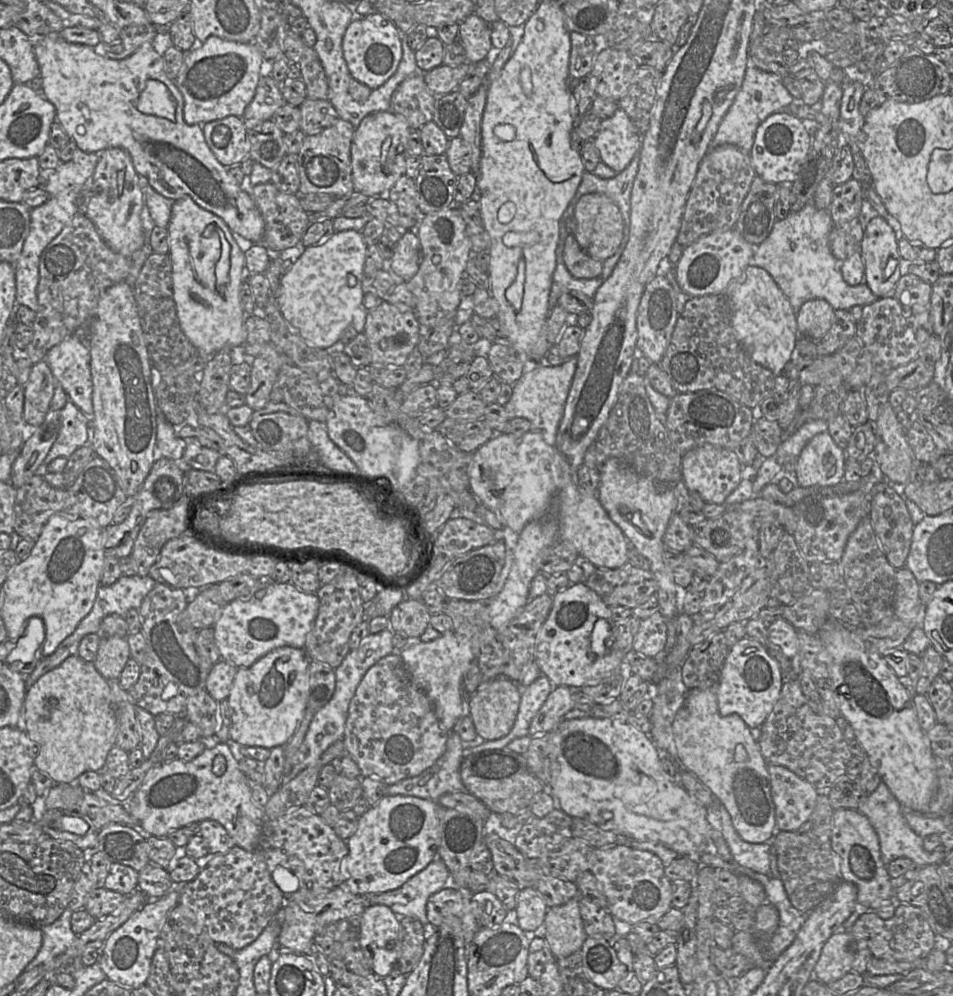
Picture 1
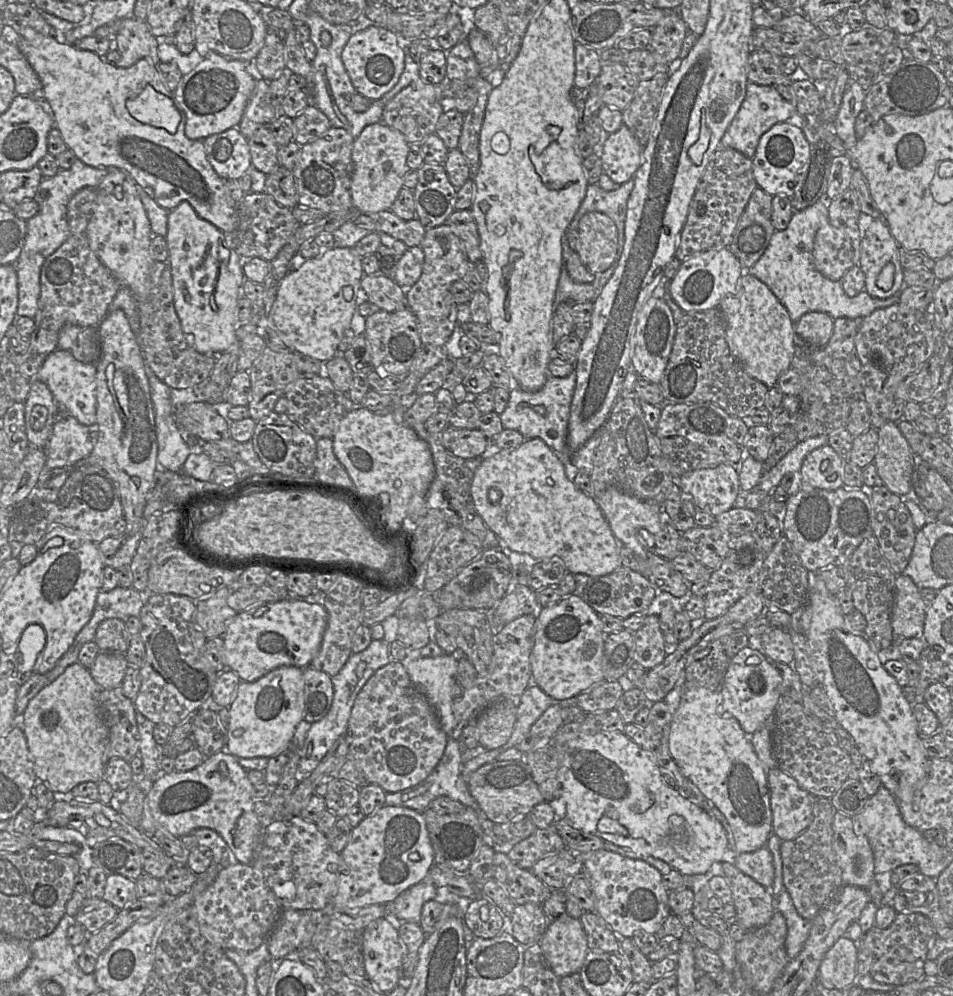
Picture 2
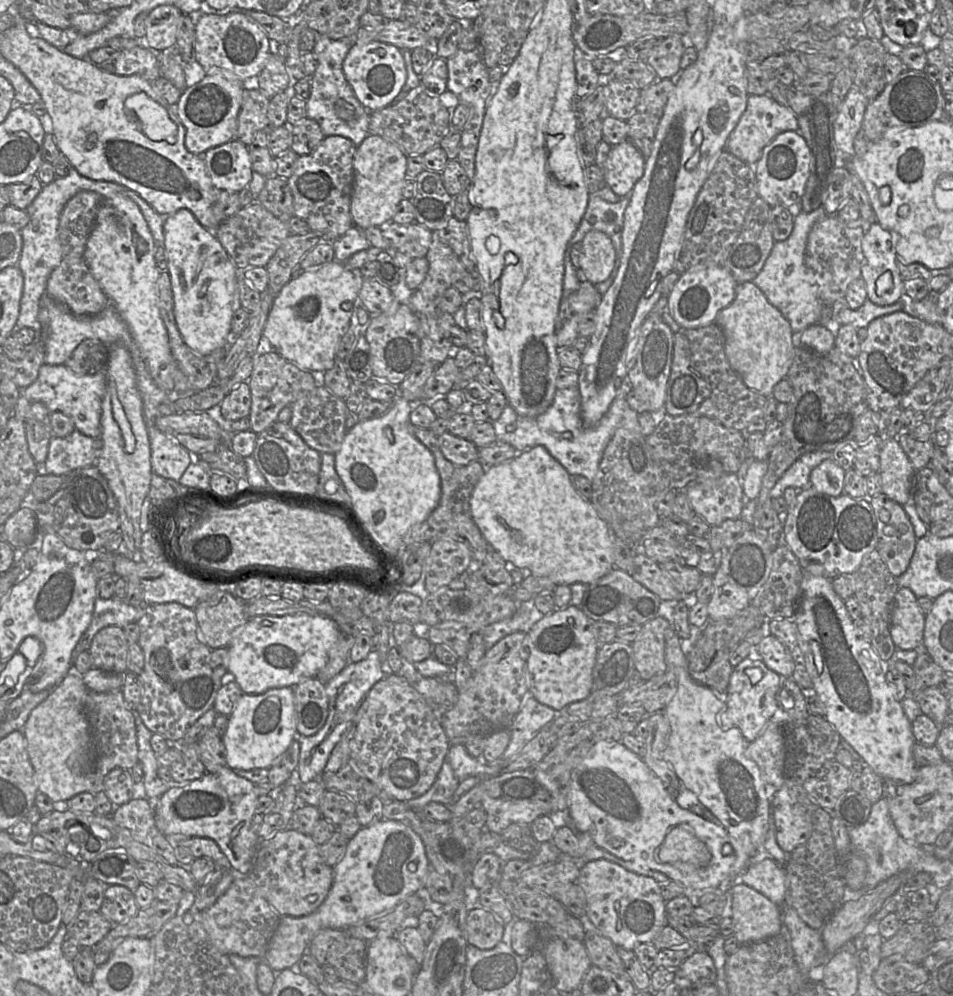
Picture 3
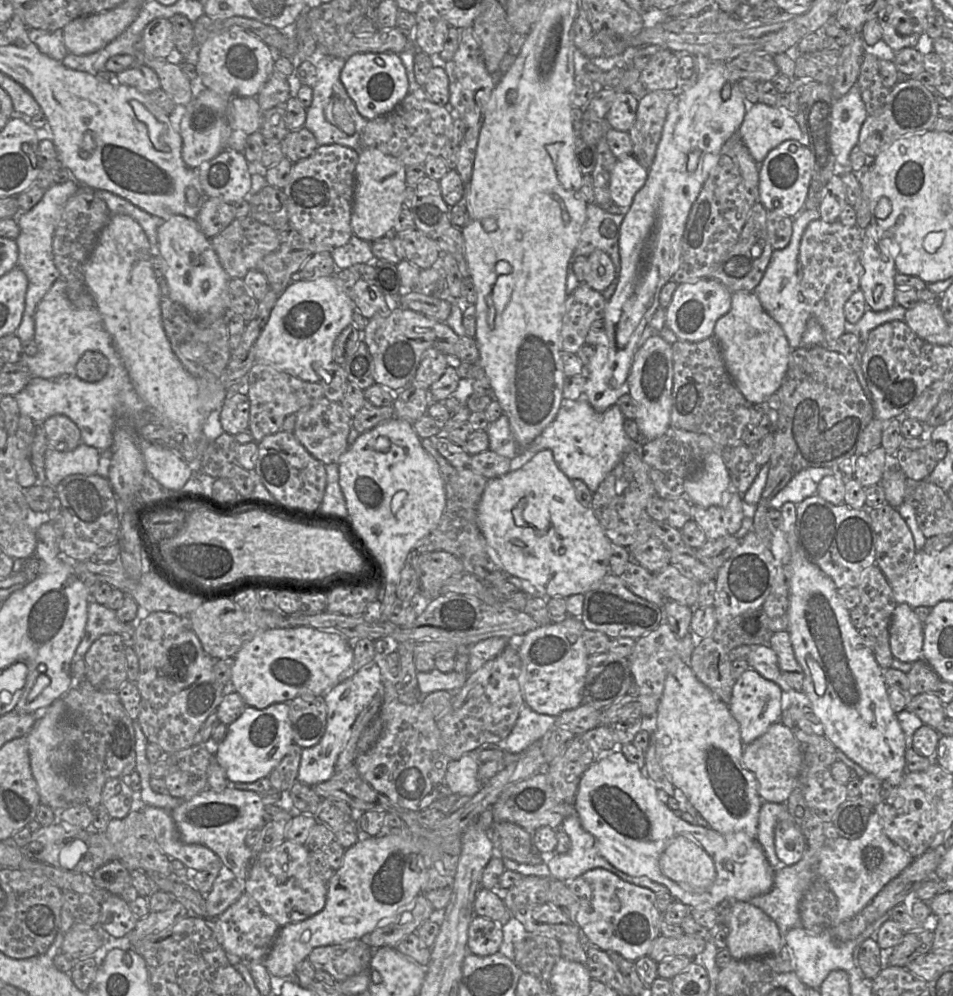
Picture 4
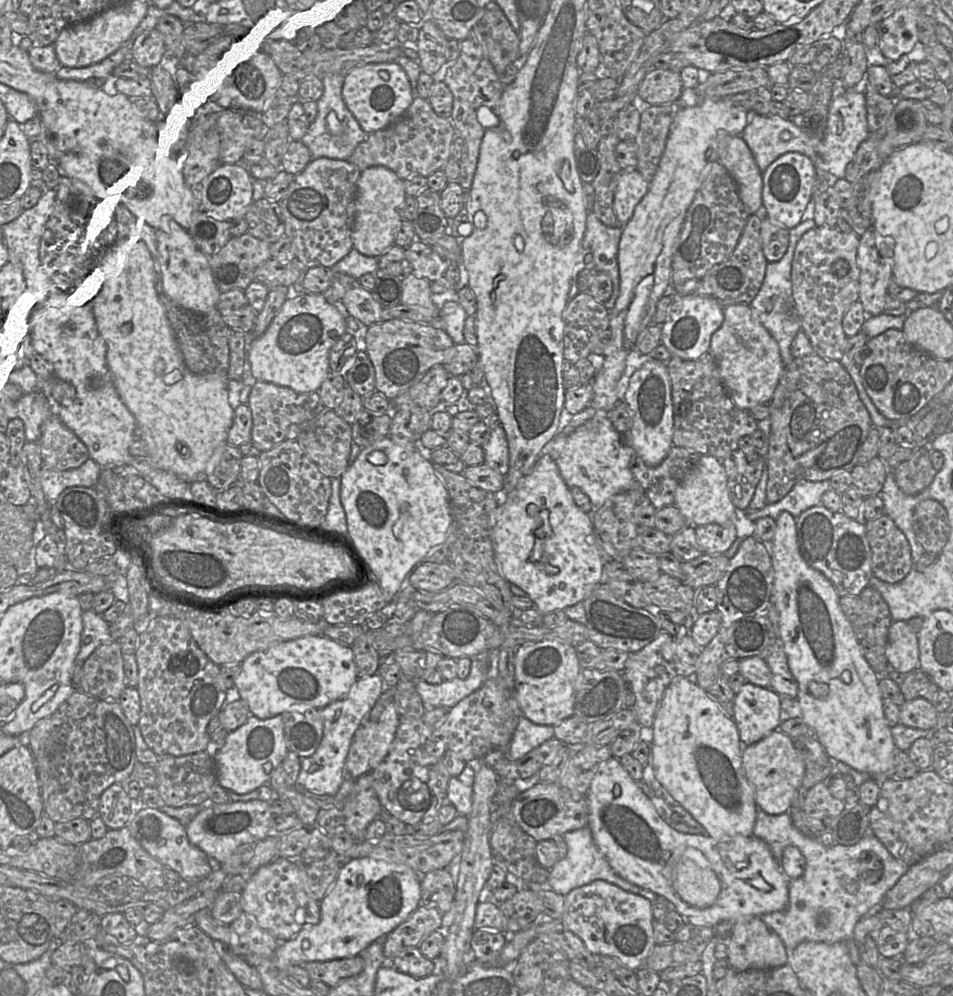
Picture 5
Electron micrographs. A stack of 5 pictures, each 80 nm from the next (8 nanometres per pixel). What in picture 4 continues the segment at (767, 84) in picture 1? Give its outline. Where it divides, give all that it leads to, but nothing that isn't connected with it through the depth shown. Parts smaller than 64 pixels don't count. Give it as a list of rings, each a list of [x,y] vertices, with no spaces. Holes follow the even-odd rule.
[[[763,103],[748,104],[738,135],[759,165],[774,148],[787,140],[810,146],[808,136],[803,136],[792,115]]]

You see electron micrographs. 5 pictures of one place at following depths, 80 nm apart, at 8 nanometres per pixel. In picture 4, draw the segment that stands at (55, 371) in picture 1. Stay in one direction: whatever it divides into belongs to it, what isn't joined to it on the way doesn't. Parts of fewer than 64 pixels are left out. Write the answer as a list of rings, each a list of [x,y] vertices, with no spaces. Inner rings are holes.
[[[123,364],[108,365],[105,376],[97,382],[84,381],[77,375],[56,379],[32,378],[15,398],[20,414],[29,416],[36,425],[42,425],[53,415],[67,416],[79,428],[81,442],[101,452],[109,452],[113,443],[113,431],[119,419],[128,419],[131,426],[131,419],[139,416],[145,406],[135,393]]]

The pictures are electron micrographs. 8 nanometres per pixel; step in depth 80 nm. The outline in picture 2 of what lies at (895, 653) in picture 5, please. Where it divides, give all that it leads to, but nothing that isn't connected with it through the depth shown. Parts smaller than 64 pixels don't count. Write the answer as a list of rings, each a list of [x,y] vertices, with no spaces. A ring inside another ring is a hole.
[[[904,573],[896,578],[892,630],[896,639],[923,637],[926,608],[920,589]]]

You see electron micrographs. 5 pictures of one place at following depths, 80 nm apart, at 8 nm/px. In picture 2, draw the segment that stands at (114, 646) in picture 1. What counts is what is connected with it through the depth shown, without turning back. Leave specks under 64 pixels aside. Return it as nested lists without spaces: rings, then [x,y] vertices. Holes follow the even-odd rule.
[[[101,651],[89,671],[100,690],[109,690],[118,686],[122,687],[127,668],[126,654]]]

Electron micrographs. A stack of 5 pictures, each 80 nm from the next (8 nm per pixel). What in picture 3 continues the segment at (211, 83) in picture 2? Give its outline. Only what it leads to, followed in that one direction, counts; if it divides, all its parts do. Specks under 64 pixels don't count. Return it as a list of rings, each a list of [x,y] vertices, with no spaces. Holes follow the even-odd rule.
[[[205,75],[198,83],[187,86],[177,102],[178,117],[185,128],[185,147],[202,156],[208,149],[224,144],[236,137],[238,114],[244,86],[222,75]]]

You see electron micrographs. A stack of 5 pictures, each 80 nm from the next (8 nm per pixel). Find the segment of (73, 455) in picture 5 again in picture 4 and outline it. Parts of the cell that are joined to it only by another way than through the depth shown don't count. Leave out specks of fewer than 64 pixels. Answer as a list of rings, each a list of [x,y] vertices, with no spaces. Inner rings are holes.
[[[53,415],[42,423],[47,439],[47,449],[72,451],[81,443],[77,425],[64,415]]]

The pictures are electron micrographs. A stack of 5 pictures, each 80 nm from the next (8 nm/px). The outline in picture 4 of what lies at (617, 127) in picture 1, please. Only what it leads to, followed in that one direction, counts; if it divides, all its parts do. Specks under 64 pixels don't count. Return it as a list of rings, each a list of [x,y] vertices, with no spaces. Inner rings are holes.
[[[634,155],[617,159],[610,177],[611,199],[617,206],[609,206],[607,210],[610,213],[625,215],[635,195],[647,182],[647,178],[648,170]]]

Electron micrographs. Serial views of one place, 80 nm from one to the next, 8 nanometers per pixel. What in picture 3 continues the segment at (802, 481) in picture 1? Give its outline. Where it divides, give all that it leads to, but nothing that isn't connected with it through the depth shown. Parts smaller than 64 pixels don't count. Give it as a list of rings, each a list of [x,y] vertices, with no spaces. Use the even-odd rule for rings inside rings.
[[[833,458],[823,460],[810,474],[810,484],[817,492],[832,497],[844,493],[845,471]]]

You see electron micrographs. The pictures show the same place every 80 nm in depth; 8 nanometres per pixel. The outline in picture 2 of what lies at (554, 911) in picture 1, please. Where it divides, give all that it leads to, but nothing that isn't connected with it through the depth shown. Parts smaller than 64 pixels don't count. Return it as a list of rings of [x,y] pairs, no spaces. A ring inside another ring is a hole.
[[[566,913],[548,922],[539,943],[549,967],[559,979],[580,972],[589,950],[580,919]]]

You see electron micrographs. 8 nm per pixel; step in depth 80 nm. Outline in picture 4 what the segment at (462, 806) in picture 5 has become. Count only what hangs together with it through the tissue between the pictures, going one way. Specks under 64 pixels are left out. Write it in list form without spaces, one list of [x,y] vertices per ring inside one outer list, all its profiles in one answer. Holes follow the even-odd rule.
[[[469,753],[464,754],[458,760],[449,762],[445,784],[452,794],[459,796],[474,796],[482,786],[478,778],[480,764]]]

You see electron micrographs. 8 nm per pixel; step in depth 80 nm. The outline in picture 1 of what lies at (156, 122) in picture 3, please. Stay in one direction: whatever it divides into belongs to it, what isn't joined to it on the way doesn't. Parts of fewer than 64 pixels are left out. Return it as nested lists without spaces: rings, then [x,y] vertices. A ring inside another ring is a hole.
[[[156,80],[146,82],[146,86],[137,100],[136,108],[143,114],[171,121],[175,119],[175,101],[166,86]]]

